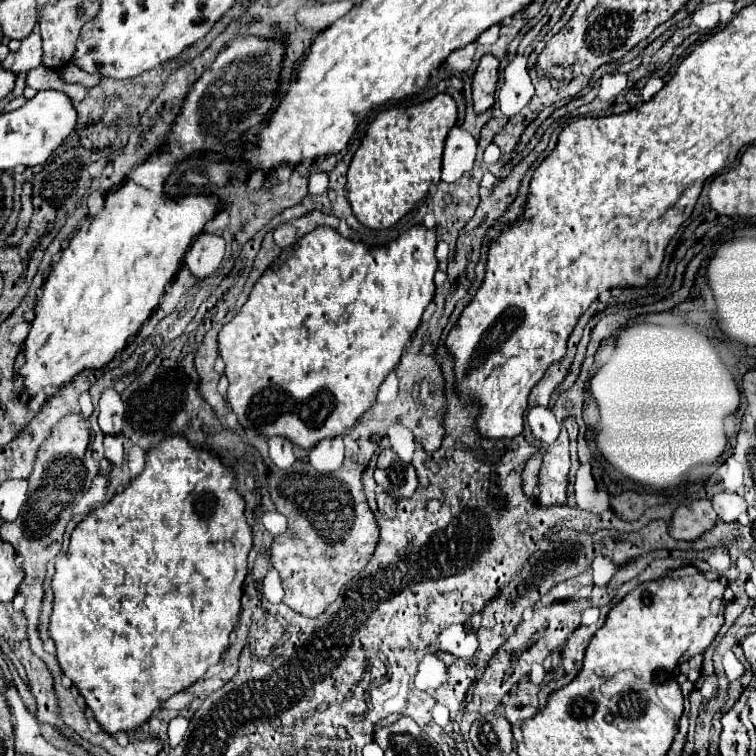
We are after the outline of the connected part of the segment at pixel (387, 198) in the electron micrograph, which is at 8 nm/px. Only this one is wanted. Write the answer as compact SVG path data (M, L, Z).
M436 94L416 106L390 108L378 114L348 166L348 198L354 216L364 226L376 230L394 226L426 196L432 184L440 182L444 140L454 124L456 102L450 94Z

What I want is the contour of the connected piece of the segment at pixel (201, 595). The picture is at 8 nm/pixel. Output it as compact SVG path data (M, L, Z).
M168 436L168 440L160 442L156 448L148 450L146 468L140 476L136 476L120 494L92 510L72 532L68 554L58 558L56 574L52 580L54 590L54 612L50 616L50 636L56 642L56 658L60 662L62 672L74 682L80 690L86 704L94 710L100 726L114 734L118 730L136 730L144 724L150 714L160 708L170 696L186 690L194 682L198 682L208 668L216 666L222 654L228 650L230 632L234 630L240 616L240 600L242 600L242 584L248 576L248 554L252 550L252 528L246 522L246 502L244 496L236 488L236 474L218 456L212 452L196 448L184 440L184 436Z

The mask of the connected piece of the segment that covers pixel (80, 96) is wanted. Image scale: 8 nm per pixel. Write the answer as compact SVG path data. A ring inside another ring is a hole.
M64 84L62 92L66 92L72 98L74 104L78 104L80 100L84 100L84 96L86 96L86 88L82 84Z

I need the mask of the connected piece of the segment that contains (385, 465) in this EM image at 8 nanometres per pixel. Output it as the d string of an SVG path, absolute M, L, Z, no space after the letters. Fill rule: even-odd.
M390 448L382 450L378 456L378 466L374 470L374 480L378 490L390 494L396 500L412 496L418 488L416 468L400 460Z

